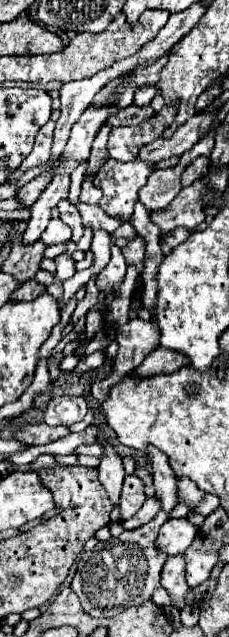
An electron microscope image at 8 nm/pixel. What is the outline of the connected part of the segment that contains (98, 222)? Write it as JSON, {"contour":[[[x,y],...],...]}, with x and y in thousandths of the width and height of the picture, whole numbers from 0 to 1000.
{"contour":[[[332,319],[332,328],[349,331],[358,338],[358,350],[367,356],[393,356],[402,363],[428,363],[428,359],[454,359],[472,366],[507,363],[533,347],[498,344],[498,341],[463,341],[428,322],[376,322],[376,319]]]}

